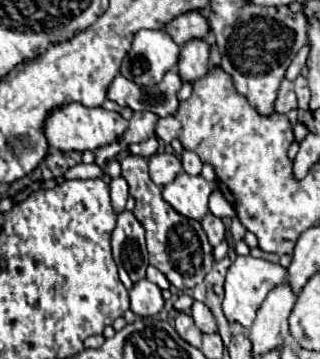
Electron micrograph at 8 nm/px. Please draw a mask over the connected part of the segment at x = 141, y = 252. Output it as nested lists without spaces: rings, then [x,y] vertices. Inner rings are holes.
[[[128,209],[118,213],[118,223],[112,231],[112,255],[118,265],[120,281],[126,285],[126,289],[144,279],[148,267],[144,227]]]

